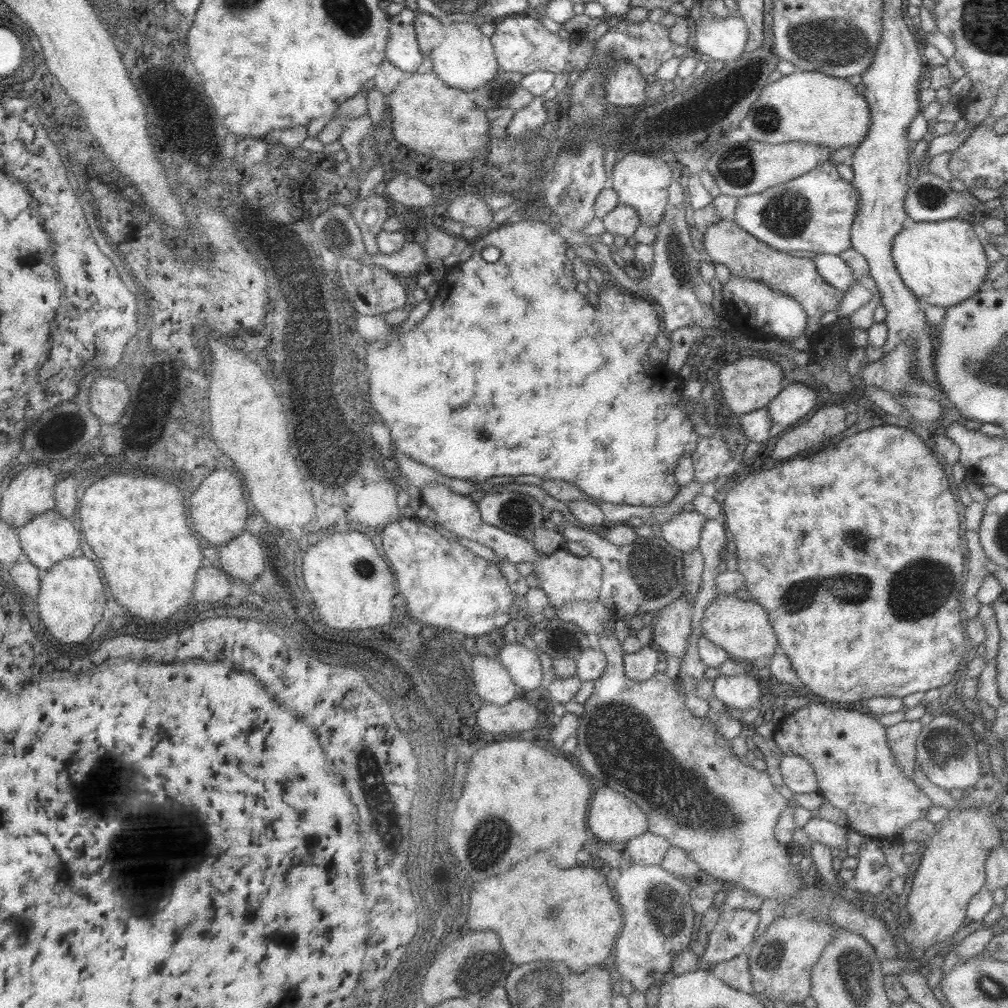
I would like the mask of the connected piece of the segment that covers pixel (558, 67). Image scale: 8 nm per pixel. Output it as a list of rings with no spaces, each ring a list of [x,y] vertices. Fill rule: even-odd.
[[[530,13],[508,17],[502,20],[502,22],[498,22],[498,24],[496,24],[496,32],[492,34],[490,40],[499,70],[520,73],[521,75],[527,75],[536,70],[552,72],[555,75],[564,72],[572,74],[572,72],[576,72],[576,70],[580,70],[580,74],[582,75],[586,72],[588,60],[592,60],[592,54],[594,54],[595,50],[595,41],[590,41],[590,44],[588,44],[588,41],[572,40],[572,37],[564,40],[564,38],[560,38],[557,33],[548,32],[548,29]]]

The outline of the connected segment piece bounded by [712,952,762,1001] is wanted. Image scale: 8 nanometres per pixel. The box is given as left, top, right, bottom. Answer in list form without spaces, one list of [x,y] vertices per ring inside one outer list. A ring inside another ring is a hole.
[[[742,952],[730,960],[718,963],[712,973],[731,988],[742,990],[746,994],[753,994],[762,1001],[762,996],[753,992],[750,962],[746,953]]]

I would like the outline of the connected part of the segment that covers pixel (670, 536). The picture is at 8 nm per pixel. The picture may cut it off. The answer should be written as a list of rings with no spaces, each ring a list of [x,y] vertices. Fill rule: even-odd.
[[[682,512],[661,525],[662,540],[682,553],[696,550],[706,518],[698,512]]]

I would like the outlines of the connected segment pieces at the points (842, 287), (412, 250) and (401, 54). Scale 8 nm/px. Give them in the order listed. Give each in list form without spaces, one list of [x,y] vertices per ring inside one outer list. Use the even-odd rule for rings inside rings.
[[[816,255],[813,260],[824,281],[842,294],[855,283],[848,263],[840,255]]]
[[[408,242],[404,248],[393,252],[392,254],[368,254],[368,264],[376,264],[376,266],[384,267],[393,275],[414,274],[420,264],[424,264],[425,254],[423,243],[421,242]]]
[[[405,8],[389,17],[390,29],[386,41],[385,58],[405,73],[415,73],[424,55],[419,50],[413,21],[416,11]]]

